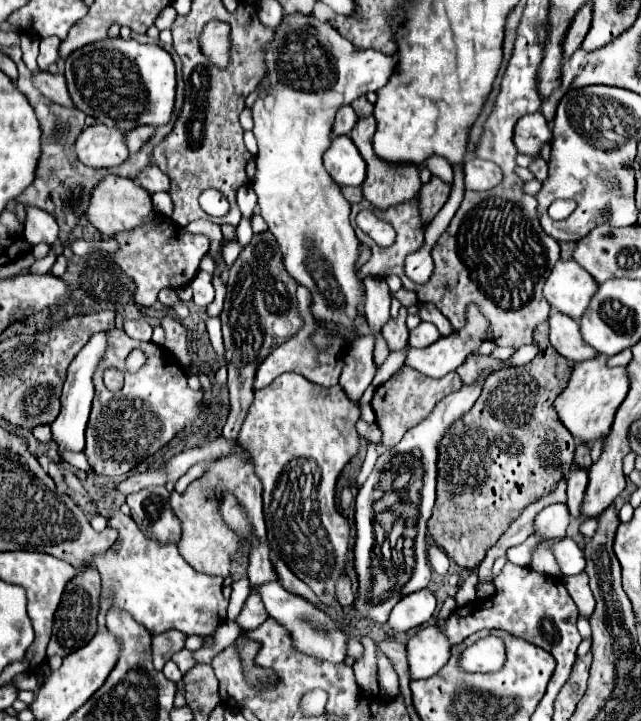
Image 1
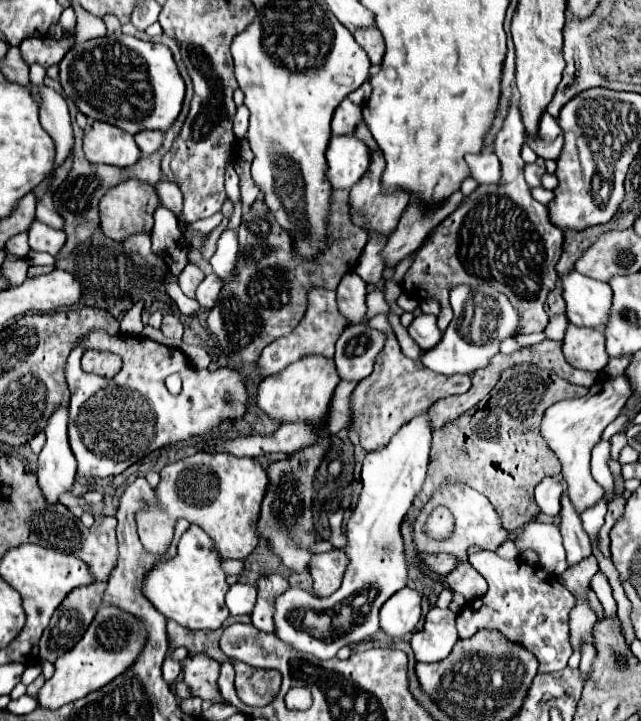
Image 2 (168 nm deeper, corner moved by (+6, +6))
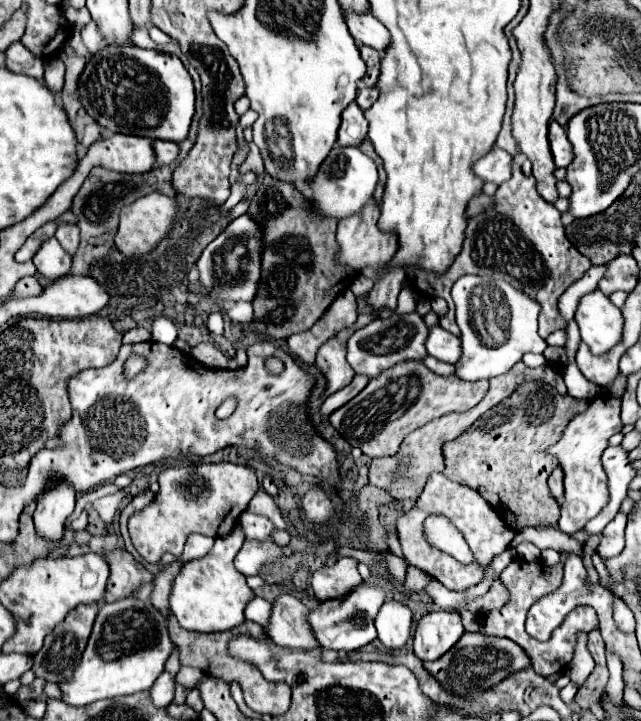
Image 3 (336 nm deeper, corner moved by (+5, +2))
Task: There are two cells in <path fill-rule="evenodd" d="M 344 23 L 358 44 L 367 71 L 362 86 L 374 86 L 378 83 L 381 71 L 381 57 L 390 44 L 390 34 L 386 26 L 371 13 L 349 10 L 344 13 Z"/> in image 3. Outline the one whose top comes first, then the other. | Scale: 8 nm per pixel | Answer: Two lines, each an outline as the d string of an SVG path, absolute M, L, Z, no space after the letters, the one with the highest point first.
M349 10L344 13L344 23L357 44L371 46L384 54L391 37L386 26L371 11Z
M358 44L359 52L363 62L366 63L367 71L362 79L362 86L374 86L378 83L379 74L381 71L382 54L376 48Z

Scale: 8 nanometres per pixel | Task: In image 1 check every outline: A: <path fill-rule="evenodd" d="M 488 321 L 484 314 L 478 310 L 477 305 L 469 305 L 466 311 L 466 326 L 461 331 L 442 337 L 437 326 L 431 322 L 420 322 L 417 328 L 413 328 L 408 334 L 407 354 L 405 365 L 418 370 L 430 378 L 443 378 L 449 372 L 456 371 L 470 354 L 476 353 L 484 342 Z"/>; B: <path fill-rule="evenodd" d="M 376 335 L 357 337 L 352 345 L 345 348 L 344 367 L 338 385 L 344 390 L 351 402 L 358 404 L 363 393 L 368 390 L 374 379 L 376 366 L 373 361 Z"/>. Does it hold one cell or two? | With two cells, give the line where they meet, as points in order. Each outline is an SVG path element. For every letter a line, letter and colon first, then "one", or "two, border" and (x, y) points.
A: two, border (441, 337), (424, 347), (407, 344)
B: one

